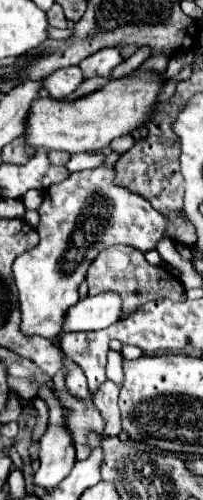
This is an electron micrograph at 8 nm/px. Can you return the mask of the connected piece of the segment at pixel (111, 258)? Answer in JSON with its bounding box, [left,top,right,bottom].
[87,246,187,318]

